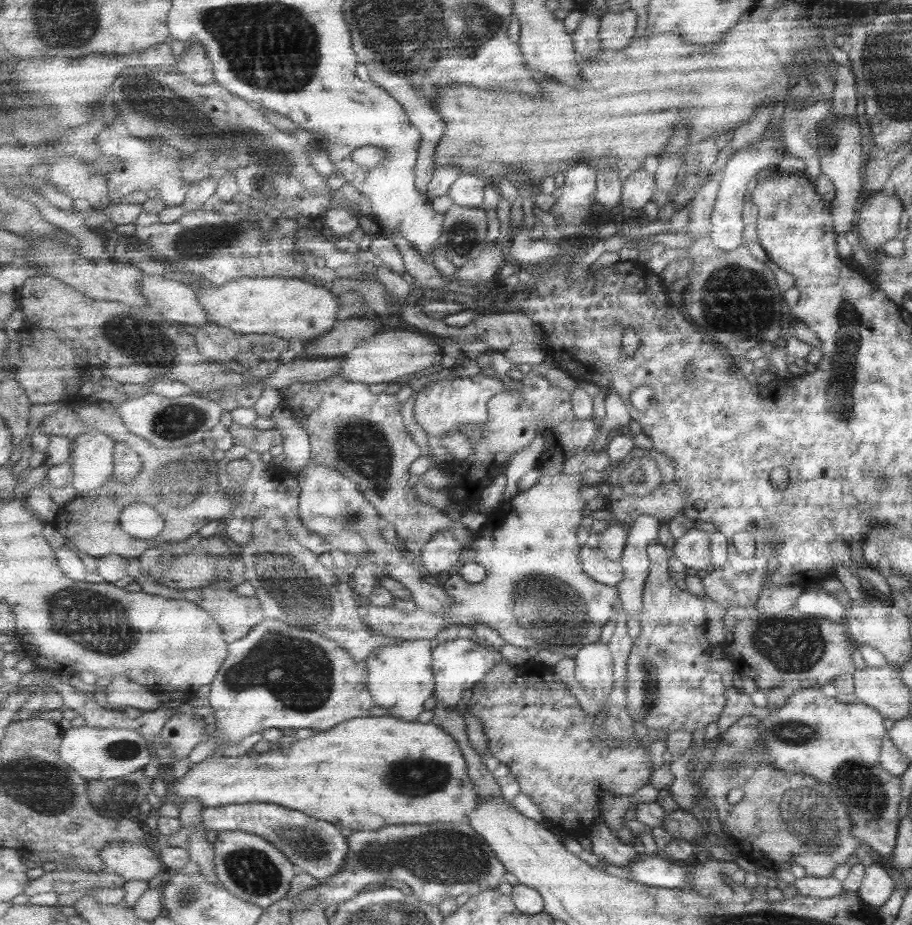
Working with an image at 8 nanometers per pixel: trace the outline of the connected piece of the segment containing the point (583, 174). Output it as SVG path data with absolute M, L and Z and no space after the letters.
M575 164L575 168L567 170L565 186L561 188L561 198L551 206L551 214L557 224L569 238L585 236L585 218L591 216L591 206L597 202L597 184L599 170L591 164Z

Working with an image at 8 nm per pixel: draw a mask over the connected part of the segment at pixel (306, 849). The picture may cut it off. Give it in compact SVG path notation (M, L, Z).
M229 804L223 808L205 808L203 828L207 832L247 832L257 834L275 844L299 872L311 874L315 880L327 880L337 876L347 866L347 856L351 852L349 838L339 832L339 826L327 820L317 820L305 812L289 810L277 804Z

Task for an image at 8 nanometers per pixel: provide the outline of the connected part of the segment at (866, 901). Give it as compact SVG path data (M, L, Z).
M871 864L871 866L865 866L865 874L857 890L857 896L859 896L859 902L867 908L883 906L891 896L893 888L895 888L895 880L889 878L887 870Z

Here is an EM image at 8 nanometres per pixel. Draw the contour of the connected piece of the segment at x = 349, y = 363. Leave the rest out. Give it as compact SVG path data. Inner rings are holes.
M383 330L377 336L371 336L367 340L363 340L353 352L349 352L347 356L343 356L343 372L337 376L343 376L345 380L355 380L355 382L363 382L363 384L389 384L397 378L405 378L405 376L413 376L415 372L427 370L431 366L437 366L443 360L443 346L439 342L433 340L433 336L425 334L425 332L405 332L405 330Z

